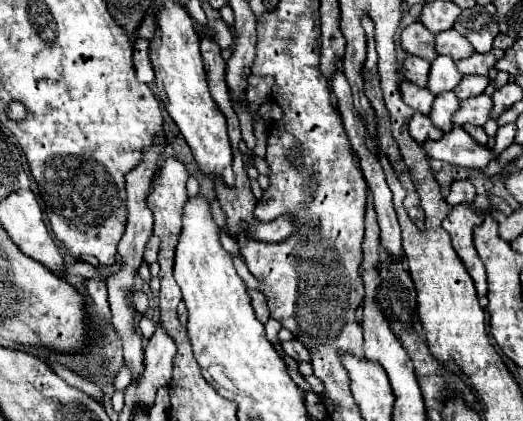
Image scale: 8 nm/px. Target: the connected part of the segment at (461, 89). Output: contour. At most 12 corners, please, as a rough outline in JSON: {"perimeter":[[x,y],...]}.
{"perimeter":[[463,76],[453,92],[459,100],[481,94],[489,80]]}

